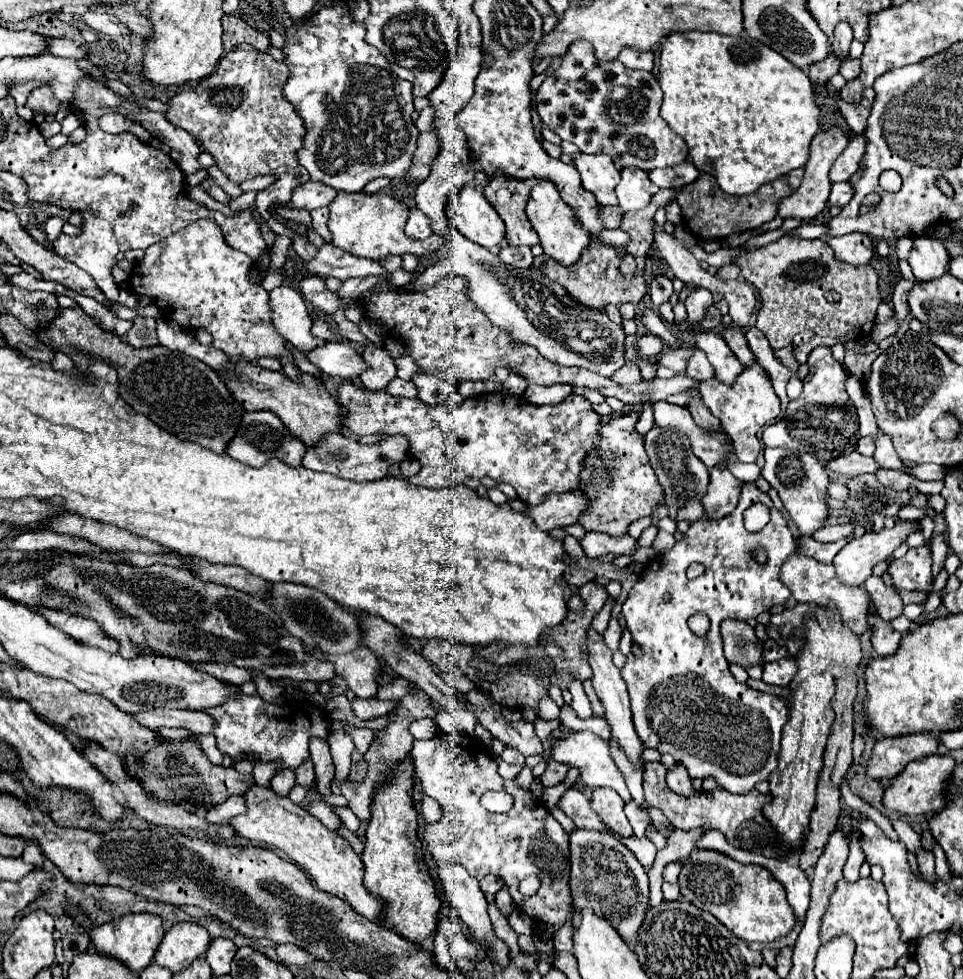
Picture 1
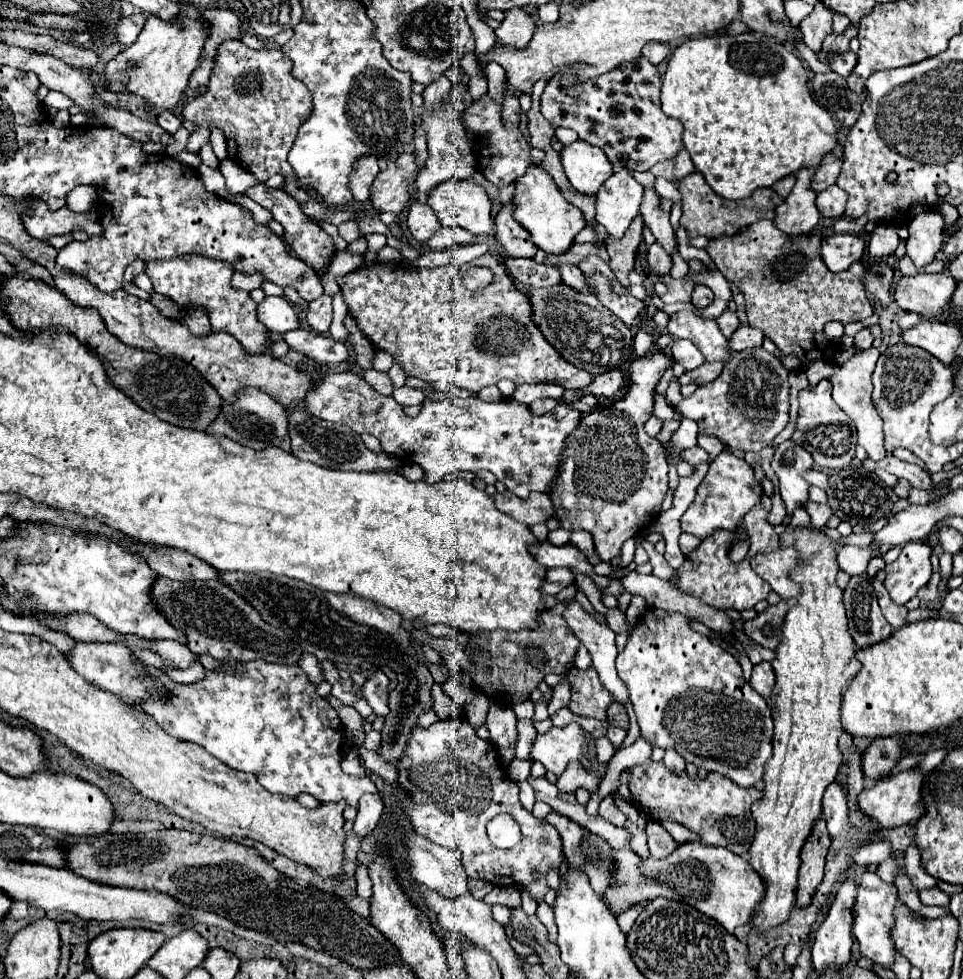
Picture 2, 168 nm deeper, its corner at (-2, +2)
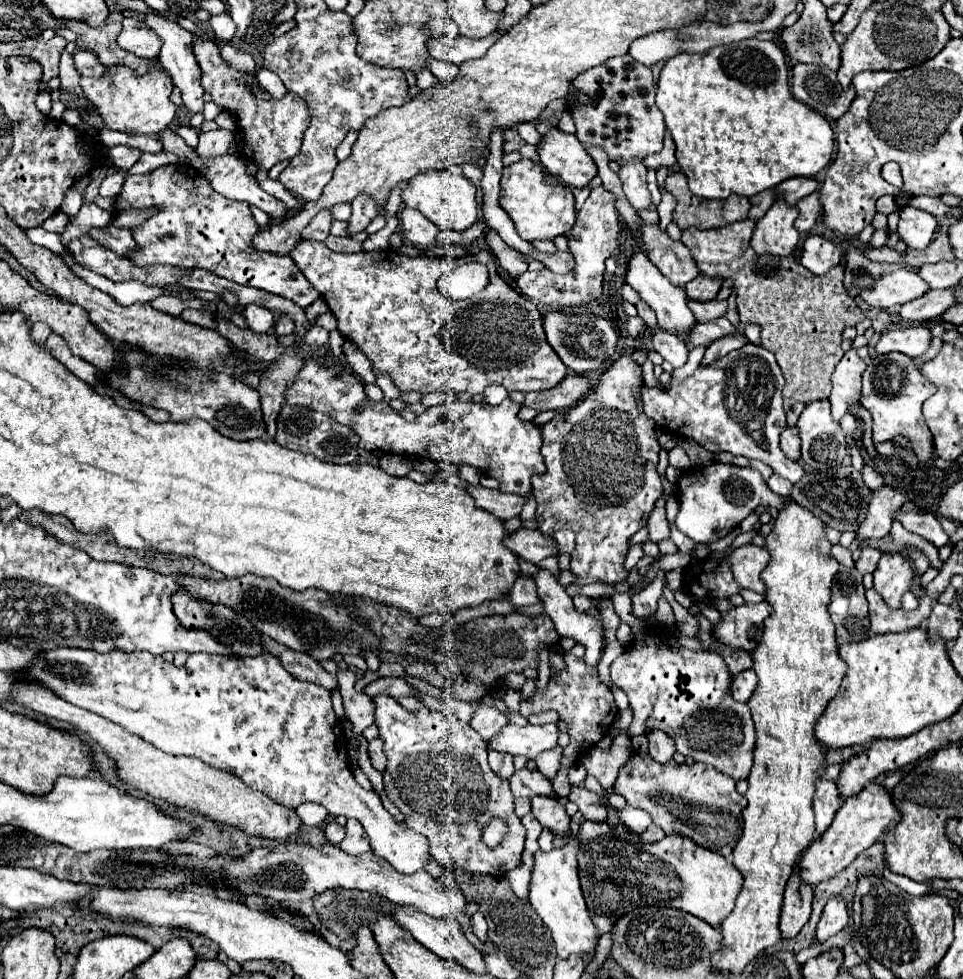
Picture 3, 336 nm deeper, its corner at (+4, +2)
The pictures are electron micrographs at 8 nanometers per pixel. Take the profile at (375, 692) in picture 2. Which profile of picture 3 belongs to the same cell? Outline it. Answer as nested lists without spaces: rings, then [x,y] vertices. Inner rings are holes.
[[[376,695],[376,697],[372,697],[372,701],[374,701],[374,705],[376,705],[376,713],[374,713],[376,725],[378,725],[378,729],[380,729],[380,737],[384,739],[384,753],[386,753],[386,757],[388,757],[388,765],[386,765],[386,773],[384,773],[384,791],[386,791],[388,799],[406,815],[406,821],[404,821],[404,823],[406,823],[412,831],[422,833],[424,837],[428,837],[428,841],[430,841],[430,851],[432,851],[434,859],[436,859],[440,865],[444,865],[446,869],[450,869],[450,871],[452,871],[452,869],[462,869],[462,871],[466,871],[466,873],[482,873],[482,875],[496,875],[496,869],[498,869],[500,873],[506,873],[506,869],[518,867],[518,865],[520,865],[520,855],[522,855],[522,851],[524,851],[526,829],[524,829],[520,817],[514,813],[514,797],[512,797],[512,793],[510,793],[508,781],[500,779],[500,777],[490,769],[490,765],[488,765],[488,761],[486,761],[486,751],[488,751],[486,741],[480,739],[480,735],[478,735],[468,723],[462,723],[460,719],[456,719],[456,717],[450,715],[450,713],[444,713],[444,711],[430,711],[430,709],[426,709],[426,707],[420,709],[420,711],[416,711],[416,713],[410,713],[410,711],[406,711],[396,699],[386,697],[386,695]],[[490,817],[508,819],[508,825],[510,825],[508,835],[504,837],[502,845],[500,845],[498,849],[494,849],[494,851],[488,849],[488,847],[482,843],[480,833],[478,833],[478,823],[486,823]]]

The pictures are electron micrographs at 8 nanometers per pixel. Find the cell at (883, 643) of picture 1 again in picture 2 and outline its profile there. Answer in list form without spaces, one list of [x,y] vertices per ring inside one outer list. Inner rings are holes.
[[[850,577],[846,589],[844,589],[844,605],[846,605],[846,617],[850,635],[854,639],[856,649],[874,645],[882,639],[888,639],[892,633],[890,623],[886,623],[874,589],[870,587],[870,577]]]

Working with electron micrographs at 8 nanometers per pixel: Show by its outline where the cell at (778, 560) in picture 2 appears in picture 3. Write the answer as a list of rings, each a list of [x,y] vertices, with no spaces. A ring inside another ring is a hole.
[[[752,543],[742,545],[730,553],[734,579],[744,589],[754,589],[760,595],[766,595],[766,585],[760,579],[760,573],[770,561],[770,553],[766,547],[756,547]]]

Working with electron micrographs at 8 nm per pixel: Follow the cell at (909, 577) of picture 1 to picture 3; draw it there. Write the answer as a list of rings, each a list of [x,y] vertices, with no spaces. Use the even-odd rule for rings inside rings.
[[[900,551],[882,553],[874,571],[874,589],[882,595],[888,607],[900,607],[900,599],[910,589],[912,581],[914,571],[910,567],[910,561]]]

